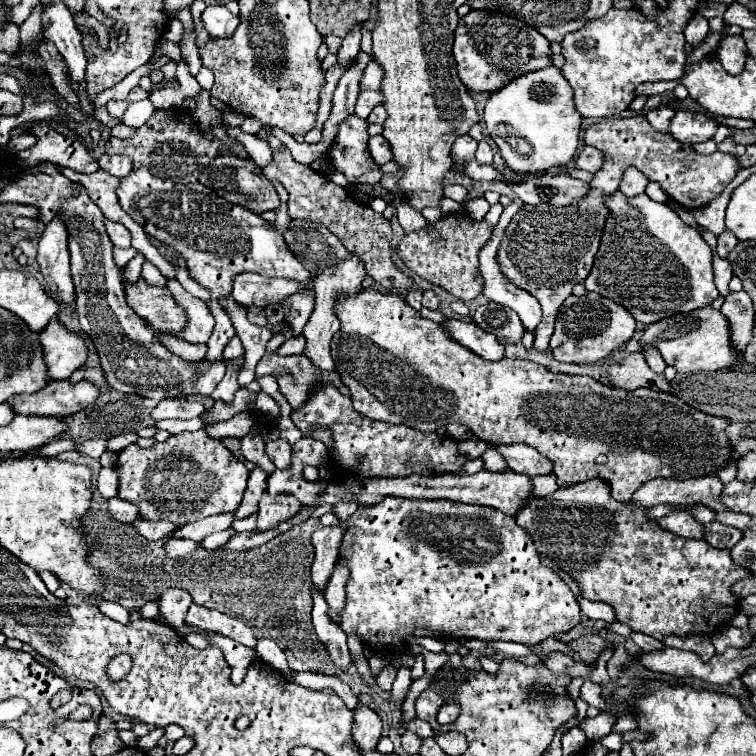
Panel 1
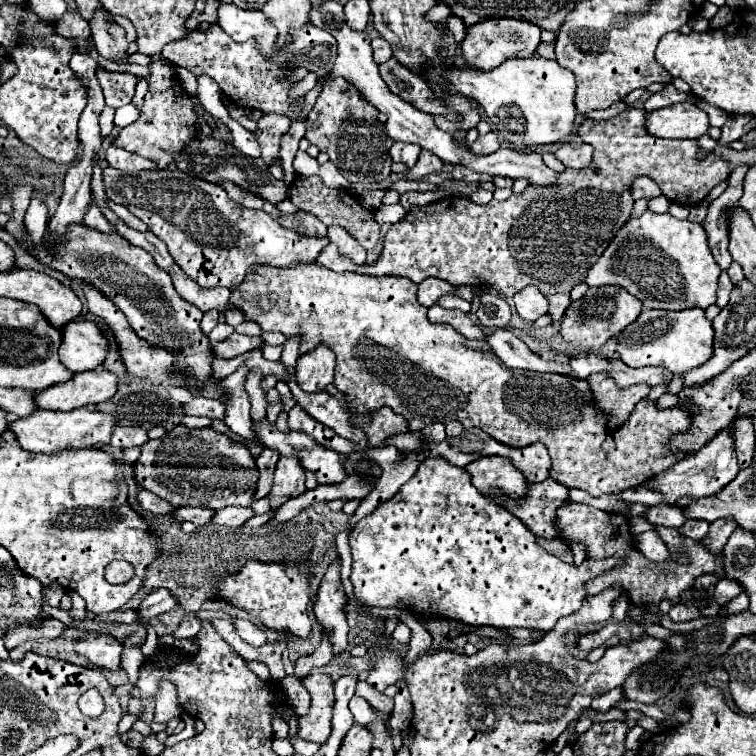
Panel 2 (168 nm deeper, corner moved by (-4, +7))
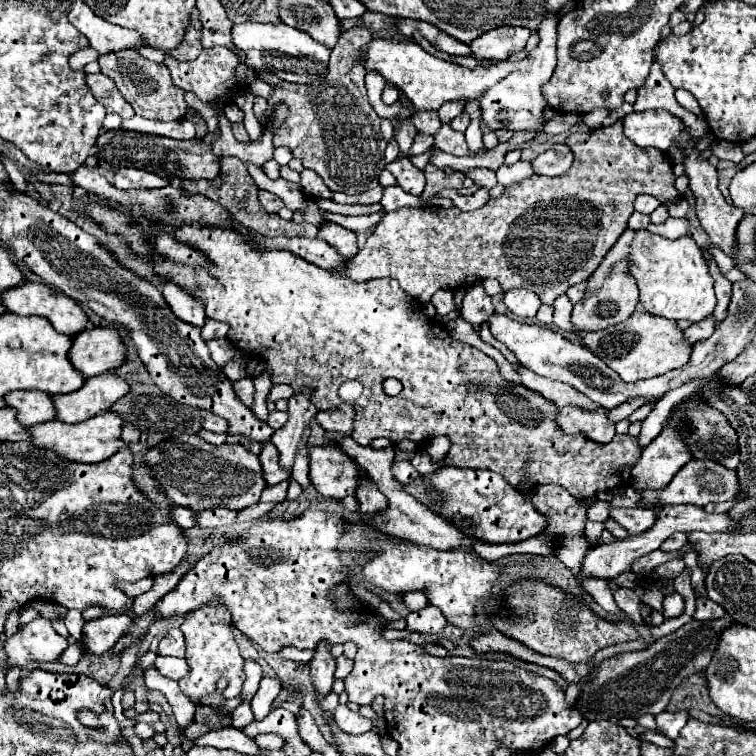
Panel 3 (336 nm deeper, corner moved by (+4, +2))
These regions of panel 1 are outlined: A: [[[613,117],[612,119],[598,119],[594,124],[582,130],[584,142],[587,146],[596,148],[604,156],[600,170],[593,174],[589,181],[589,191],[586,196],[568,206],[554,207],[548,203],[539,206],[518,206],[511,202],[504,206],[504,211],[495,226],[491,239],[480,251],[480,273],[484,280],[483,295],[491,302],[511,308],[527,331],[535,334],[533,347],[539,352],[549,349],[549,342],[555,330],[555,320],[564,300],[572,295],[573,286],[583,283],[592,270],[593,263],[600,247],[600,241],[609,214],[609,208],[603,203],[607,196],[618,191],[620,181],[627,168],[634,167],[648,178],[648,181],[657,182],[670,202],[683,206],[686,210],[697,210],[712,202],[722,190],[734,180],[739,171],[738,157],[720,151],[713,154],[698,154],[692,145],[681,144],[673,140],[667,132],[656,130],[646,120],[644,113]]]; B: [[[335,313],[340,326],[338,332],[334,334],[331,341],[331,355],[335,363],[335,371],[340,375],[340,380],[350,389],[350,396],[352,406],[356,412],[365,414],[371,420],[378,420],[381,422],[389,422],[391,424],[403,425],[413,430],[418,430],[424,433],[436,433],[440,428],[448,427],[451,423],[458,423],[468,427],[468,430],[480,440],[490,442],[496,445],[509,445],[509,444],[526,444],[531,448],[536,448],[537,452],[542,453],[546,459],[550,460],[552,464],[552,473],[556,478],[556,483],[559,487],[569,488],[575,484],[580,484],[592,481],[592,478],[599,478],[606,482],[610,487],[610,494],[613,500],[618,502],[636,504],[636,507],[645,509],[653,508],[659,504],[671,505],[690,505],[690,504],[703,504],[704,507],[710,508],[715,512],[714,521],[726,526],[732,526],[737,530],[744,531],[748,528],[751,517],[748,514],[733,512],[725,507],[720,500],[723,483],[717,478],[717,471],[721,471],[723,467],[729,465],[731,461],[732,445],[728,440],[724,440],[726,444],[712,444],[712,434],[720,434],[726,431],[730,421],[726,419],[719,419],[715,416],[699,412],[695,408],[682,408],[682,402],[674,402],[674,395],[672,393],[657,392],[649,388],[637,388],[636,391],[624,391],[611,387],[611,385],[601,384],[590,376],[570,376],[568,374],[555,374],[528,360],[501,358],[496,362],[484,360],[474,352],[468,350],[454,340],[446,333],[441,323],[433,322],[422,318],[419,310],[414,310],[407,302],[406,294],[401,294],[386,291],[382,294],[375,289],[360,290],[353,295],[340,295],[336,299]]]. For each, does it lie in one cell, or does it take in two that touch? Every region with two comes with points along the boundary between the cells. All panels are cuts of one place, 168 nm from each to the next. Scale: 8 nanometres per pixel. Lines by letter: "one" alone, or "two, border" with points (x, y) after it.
A: two, border (520, 208), (500, 237), (495, 259), (498, 270), (539, 303), (541, 317), (533, 331)
B: two, border (715, 474), (686, 479), (654, 477), (648, 479), (631, 496), (630, 501)

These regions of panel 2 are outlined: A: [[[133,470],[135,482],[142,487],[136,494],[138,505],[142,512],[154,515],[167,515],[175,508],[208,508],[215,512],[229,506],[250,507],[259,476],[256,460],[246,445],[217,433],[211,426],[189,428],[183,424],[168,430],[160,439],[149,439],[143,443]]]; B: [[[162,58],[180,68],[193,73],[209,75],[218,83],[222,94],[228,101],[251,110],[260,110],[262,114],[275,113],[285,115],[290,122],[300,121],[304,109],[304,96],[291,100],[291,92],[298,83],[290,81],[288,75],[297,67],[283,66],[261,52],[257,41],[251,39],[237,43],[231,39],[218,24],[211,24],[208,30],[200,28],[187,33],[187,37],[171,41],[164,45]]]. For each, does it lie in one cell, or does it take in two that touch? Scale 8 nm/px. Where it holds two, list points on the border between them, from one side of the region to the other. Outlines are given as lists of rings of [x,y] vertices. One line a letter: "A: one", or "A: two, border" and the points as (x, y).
A: two, border (142, 489), (153, 492), (175, 507)
B: one

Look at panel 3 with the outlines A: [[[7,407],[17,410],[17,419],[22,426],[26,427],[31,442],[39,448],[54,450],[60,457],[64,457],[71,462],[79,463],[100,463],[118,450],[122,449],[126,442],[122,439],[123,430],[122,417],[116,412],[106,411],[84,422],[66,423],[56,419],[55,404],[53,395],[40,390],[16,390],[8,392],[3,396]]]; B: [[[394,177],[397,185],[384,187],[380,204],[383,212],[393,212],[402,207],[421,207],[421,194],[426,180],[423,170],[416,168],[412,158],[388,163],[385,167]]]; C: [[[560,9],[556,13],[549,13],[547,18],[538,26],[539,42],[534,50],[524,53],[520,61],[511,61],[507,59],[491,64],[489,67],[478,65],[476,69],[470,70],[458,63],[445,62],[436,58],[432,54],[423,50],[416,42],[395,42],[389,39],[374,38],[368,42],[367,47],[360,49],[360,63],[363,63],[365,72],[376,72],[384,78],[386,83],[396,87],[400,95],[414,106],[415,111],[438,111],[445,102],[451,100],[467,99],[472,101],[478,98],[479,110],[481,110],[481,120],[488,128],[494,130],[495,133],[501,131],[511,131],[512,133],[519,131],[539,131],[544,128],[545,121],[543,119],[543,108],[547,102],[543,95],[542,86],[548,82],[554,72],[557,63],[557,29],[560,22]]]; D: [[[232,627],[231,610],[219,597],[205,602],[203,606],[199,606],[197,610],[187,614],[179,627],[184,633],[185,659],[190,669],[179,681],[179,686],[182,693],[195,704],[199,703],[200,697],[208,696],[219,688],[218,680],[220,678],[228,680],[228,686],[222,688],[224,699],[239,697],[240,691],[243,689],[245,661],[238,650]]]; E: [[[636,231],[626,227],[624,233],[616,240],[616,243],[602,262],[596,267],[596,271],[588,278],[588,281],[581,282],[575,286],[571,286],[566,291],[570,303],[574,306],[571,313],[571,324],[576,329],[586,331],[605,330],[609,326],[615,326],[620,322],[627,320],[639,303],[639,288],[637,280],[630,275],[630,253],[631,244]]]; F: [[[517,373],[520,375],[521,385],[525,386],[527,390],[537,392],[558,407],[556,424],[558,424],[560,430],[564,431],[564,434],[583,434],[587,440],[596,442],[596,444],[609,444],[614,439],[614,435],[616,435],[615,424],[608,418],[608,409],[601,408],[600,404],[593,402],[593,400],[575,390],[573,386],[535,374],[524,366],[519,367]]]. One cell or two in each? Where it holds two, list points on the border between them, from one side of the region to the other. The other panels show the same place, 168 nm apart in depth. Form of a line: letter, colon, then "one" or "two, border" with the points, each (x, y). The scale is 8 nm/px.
A: two, border (55, 419), (36, 423), (26, 428)
B: two, border (396, 185), (408, 192), (420, 197)
C: one
D: one
E: two, border (587, 281), (582, 297), (574, 305)
F: two, border (600, 408), (588, 410), (574, 405), (566, 405), (558, 409)

